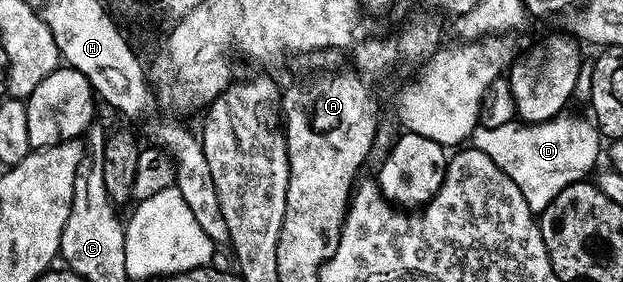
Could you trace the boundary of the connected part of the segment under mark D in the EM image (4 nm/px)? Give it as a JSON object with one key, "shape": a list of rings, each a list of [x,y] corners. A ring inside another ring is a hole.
{"shape":[[[568,114],[540,123],[510,122],[492,128],[480,123],[472,131],[471,146],[486,153],[518,185],[533,214],[543,212],[562,189],[587,178],[600,155],[604,141],[595,124],[589,118]]]}

